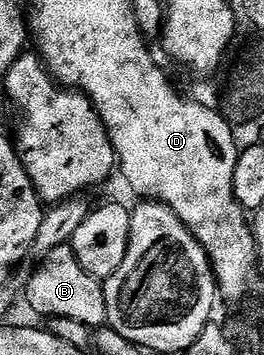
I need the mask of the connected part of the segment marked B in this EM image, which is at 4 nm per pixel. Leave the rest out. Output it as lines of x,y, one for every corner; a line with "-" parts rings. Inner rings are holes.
63,245
41,256
38,268
30,275
26,283
24,298
29,305
47,320
56,317
72,317
72,321
84,321
91,329
97,329
106,323
106,306
102,283
92,277
76,257
73,246

